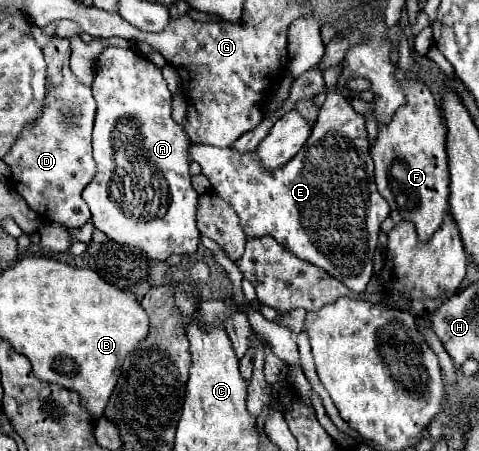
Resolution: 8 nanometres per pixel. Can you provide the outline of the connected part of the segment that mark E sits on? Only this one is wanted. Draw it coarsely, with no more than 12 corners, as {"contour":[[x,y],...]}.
{"contour":[[326,86],[282,168],[192,144],[248,238],[352,292],[380,224],[364,118]]}

